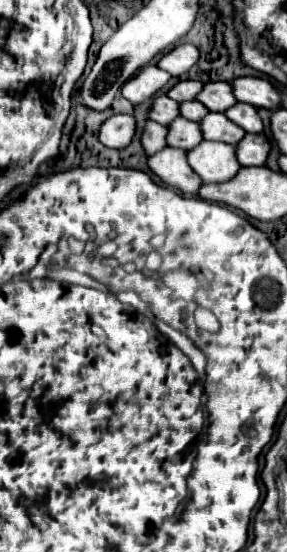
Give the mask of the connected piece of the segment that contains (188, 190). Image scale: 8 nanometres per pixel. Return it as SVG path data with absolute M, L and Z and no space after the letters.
M164 148L158 154L150 156L148 164L168 186L180 190L182 194L190 194L190 196L198 194L202 180L190 168L190 164L186 160L186 150Z

